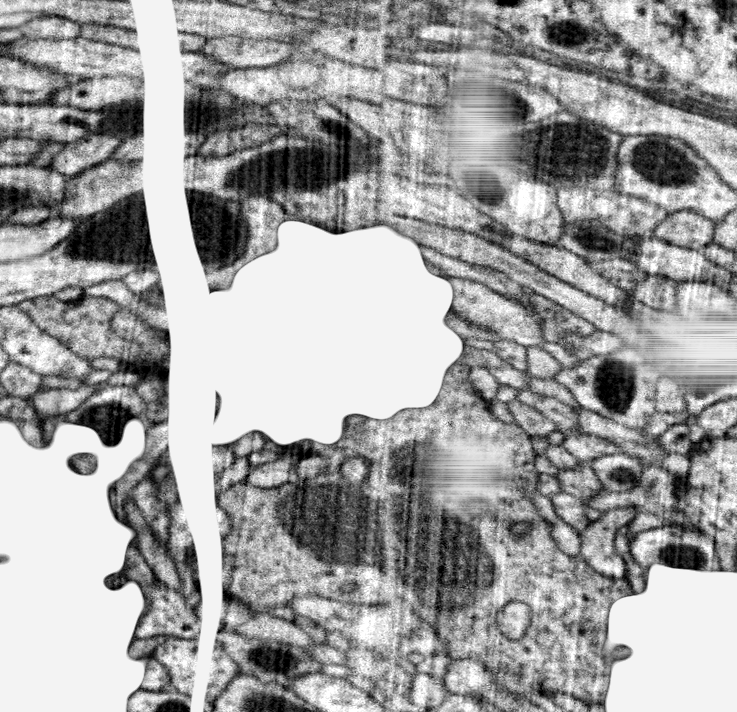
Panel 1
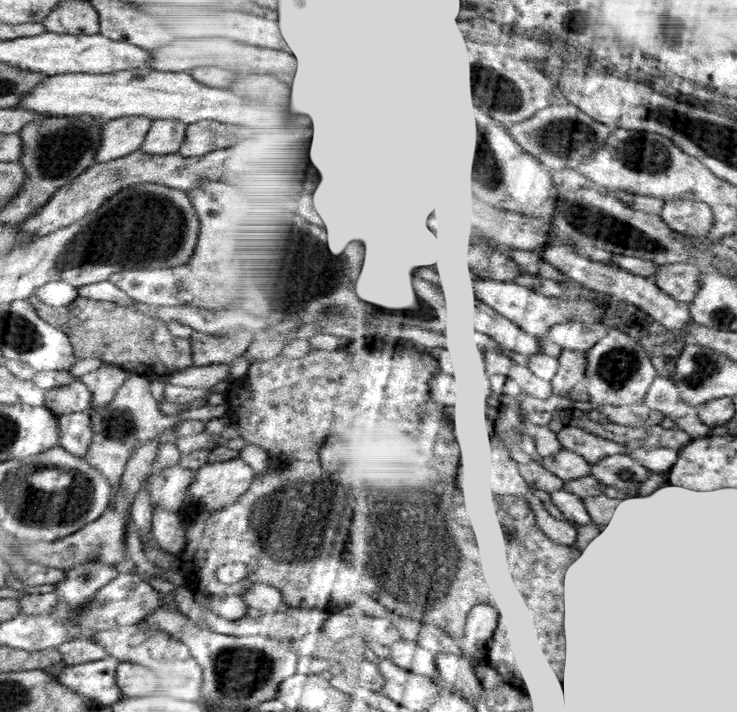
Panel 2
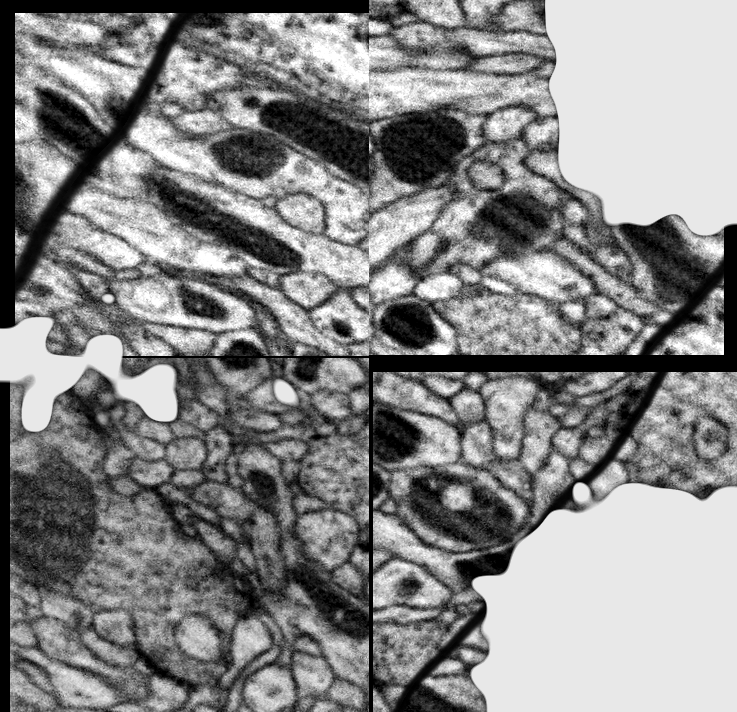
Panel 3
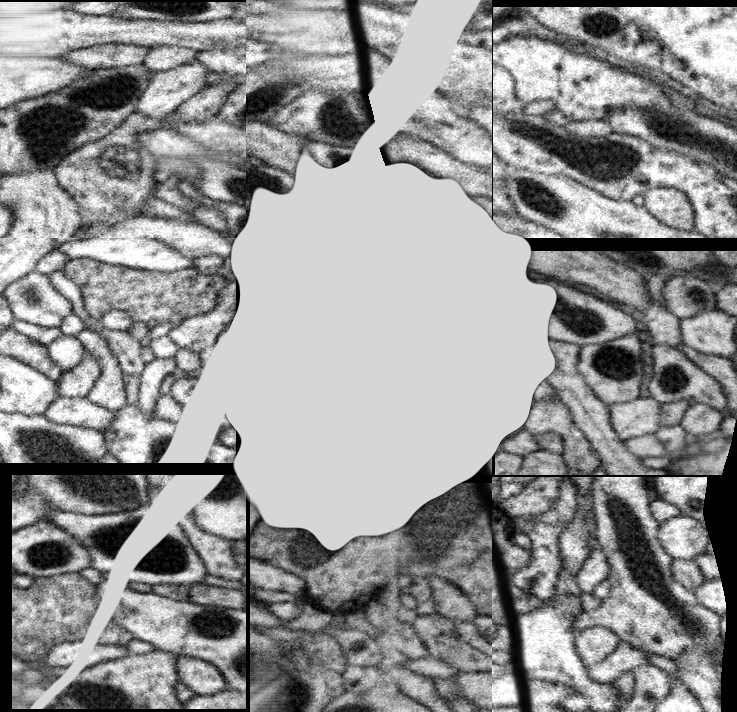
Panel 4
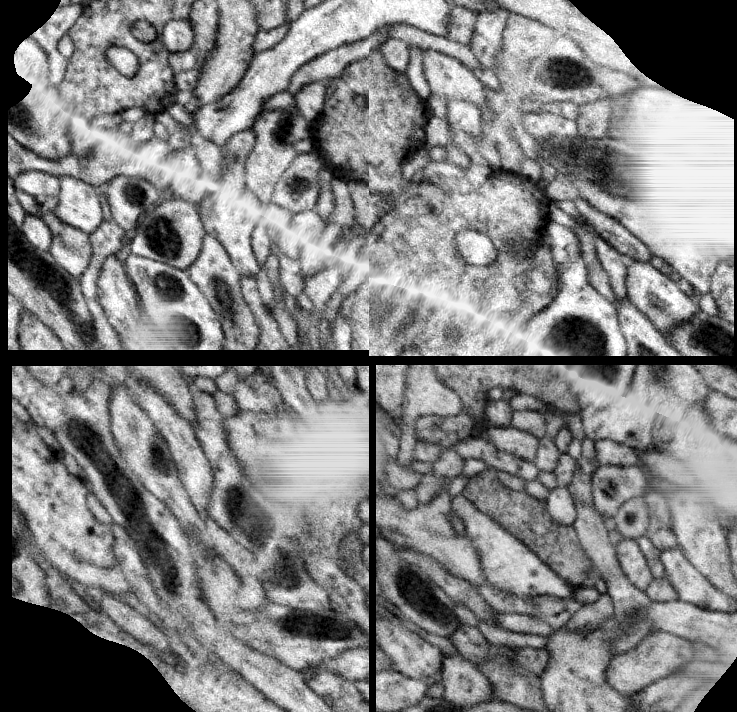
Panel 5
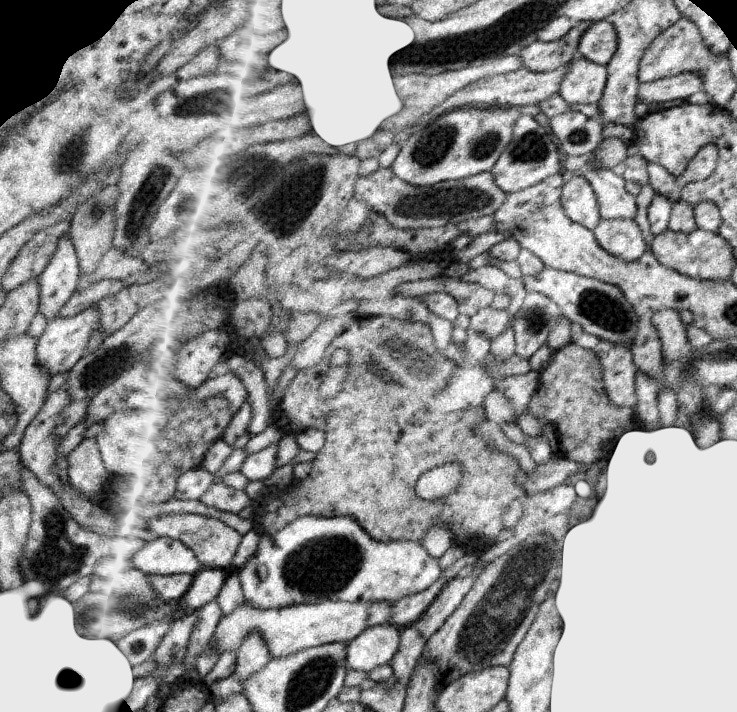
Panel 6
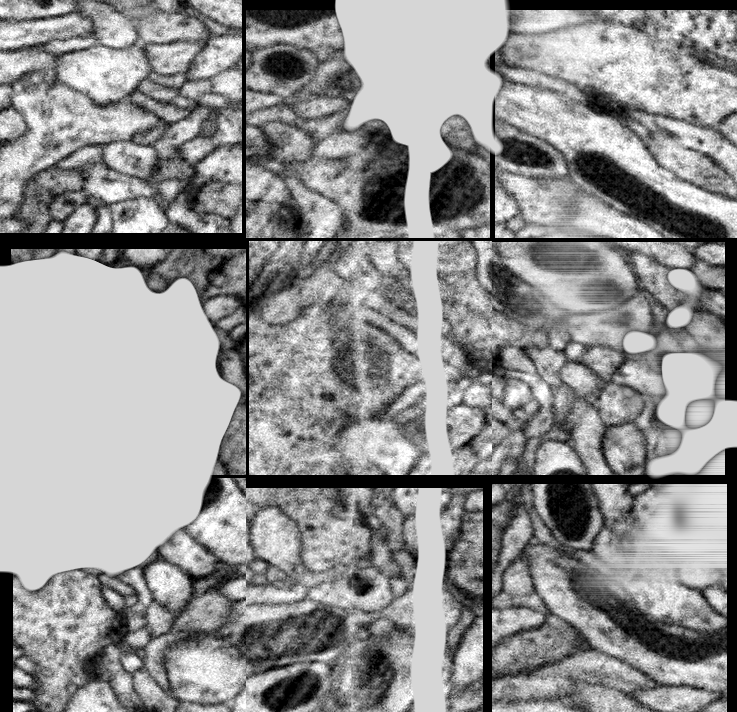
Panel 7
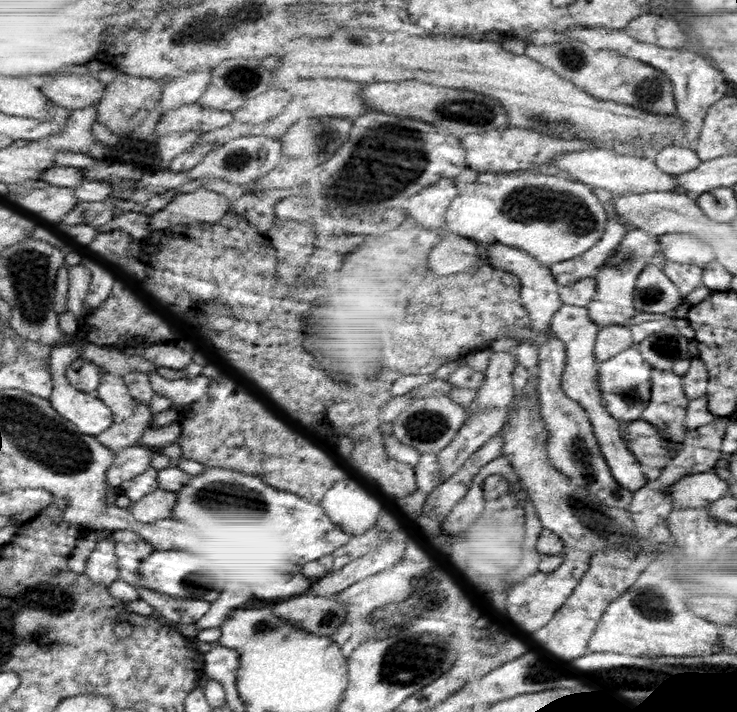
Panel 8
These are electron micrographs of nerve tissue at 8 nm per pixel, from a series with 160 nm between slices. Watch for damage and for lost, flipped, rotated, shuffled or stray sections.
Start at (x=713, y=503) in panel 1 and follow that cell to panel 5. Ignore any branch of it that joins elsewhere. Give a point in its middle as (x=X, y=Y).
(x=92, y=84)

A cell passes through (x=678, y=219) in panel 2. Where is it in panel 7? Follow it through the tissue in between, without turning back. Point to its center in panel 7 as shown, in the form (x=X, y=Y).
(x=689, y=165)

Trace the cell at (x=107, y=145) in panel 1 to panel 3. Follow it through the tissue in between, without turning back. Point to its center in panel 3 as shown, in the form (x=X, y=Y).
(x=504, y=125)

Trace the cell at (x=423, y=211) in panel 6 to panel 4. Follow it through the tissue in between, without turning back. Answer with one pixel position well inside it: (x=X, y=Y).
(x=649, y=609)

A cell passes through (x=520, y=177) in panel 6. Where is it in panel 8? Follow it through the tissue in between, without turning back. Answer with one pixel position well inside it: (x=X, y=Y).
(x=588, y=265)

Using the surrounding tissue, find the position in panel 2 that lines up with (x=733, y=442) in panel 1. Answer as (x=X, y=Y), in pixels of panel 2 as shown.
(x=728, y=440)

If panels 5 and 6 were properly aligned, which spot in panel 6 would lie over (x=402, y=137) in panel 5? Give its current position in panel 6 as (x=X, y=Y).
(x=569, y=438)

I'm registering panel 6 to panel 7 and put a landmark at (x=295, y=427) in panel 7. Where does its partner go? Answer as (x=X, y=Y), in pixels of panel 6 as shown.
(x=374, y=440)

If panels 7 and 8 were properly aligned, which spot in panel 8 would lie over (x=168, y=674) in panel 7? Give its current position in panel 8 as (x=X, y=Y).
(x=257, y=703)

